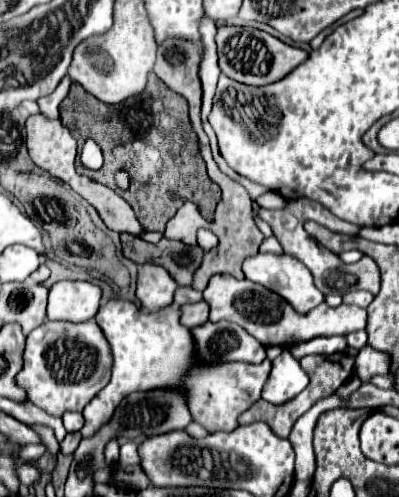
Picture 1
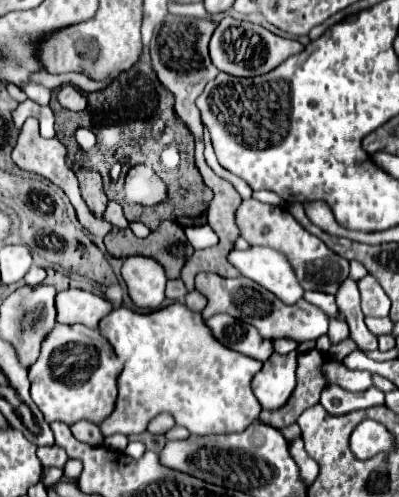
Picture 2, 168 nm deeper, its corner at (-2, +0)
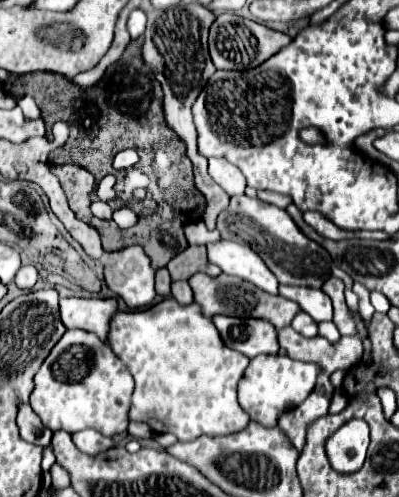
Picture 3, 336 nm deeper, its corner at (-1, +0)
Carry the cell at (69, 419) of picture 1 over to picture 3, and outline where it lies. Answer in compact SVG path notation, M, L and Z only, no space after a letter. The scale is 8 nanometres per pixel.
M85 429L85 431L75 433L73 435L73 443L77 445L77 449L81 453L87 453L87 455L103 453L105 449L111 449L115 445L115 441L111 437L105 437L95 429Z

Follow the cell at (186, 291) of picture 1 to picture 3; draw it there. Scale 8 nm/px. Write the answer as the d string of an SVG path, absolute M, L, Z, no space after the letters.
M163 267L163 269L157 269L155 271L155 291L163 297L169 295L169 289L171 289L171 277L169 277L169 271Z

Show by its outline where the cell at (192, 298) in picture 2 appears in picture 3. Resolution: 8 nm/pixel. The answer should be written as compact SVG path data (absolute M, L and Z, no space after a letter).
M173 281L171 283L171 297L175 297L181 305L193 303L193 291L187 281Z

